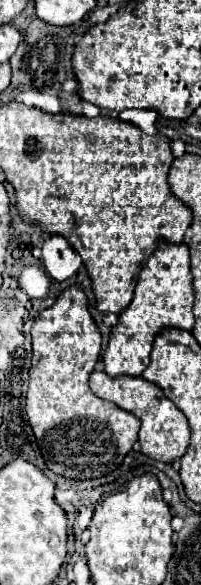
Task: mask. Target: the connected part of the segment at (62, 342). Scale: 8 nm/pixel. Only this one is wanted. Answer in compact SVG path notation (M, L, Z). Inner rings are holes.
M80 286L64 290L50 308L40 312L32 326L32 368L26 392L26 414L48 470L70 480L102 478L114 472L138 440L140 420L120 410L116 404L94 396L88 386L88 378L94 370L96 360L100 358L100 344L102 336L88 312L88 298L80 290Z

